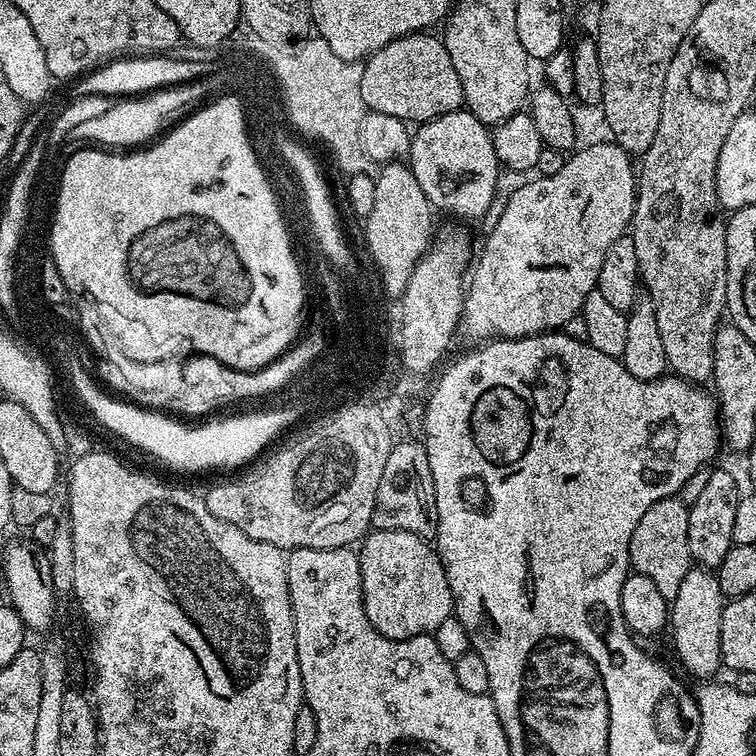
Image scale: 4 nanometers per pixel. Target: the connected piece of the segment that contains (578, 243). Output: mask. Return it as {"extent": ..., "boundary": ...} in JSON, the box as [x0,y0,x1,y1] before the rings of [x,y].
{"extent":[459,142,637,342],"boundary":[[[607,142],[573,151],[558,174],[537,175],[529,179],[532,188],[521,183],[520,196],[509,195],[505,199],[504,209],[492,233],[484,240],[480,257],[479,252],[475,257],[466,284],[459,335],[476,340],[472,342],[497,338],[513,340],[537,336],[540,332],[555,332],[568,326],[564,324],[572,319],[575,321],[581,315],[584,299],[595,289],[606,250],[610,250],[617,238],[629,231],[636,205],[637,179],[634,160],[629,152],[619,148],[615,142]]]}

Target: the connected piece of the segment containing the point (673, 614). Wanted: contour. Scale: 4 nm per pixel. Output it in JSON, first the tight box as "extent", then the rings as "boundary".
{"extent":[670,566,726,678],"boundary":[[[693,566],[682,578],[678,594],[670,600],[670,633],[680,664],[692,676],[712,678],[722,668],[722,610],[726,597],[718,586],[715,571],[703,566]]]}

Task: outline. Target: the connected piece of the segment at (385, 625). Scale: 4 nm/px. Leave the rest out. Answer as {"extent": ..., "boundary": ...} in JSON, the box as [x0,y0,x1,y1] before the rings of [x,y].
{"extent":[358,528,453,640],"boundary":[[[376,528],[364,537],[358,548],[358,555],[366,618],[374,626],[374,630],[378,630],[378,634],[391,640],[409,640],[415,636],[427,636],[435,633],[436,627],[446,622],[448,616],[453,615],[450,582],[446,582],[446,570],[435,547],[425,537],[410,534],[406,530]]]}

